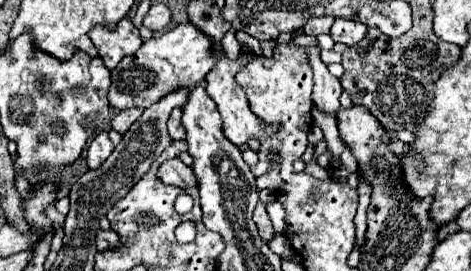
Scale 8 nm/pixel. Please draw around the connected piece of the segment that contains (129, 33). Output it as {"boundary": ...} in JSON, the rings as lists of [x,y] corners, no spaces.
{"boundary":[[[121,19],[115,29],[105,25],[97,25],[91,31],[91,39],[99,49],[99,57],[103,59],[107,69],[115,69],[115,65],[127,57],[137,53],[141,47],[141,35],[129,19]]]}

